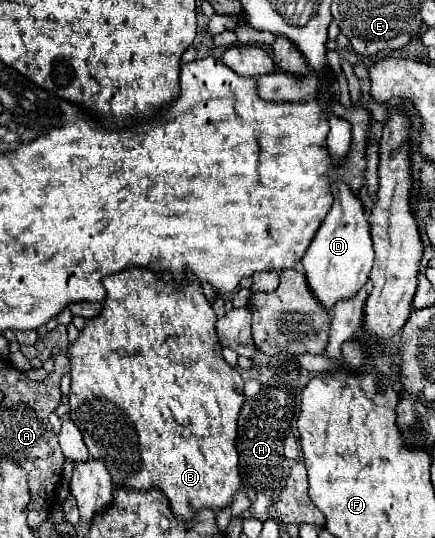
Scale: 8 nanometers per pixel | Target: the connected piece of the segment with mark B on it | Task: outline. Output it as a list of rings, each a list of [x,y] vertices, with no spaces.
[[[127,268],[119,274],[111,274],[103,278],[105,286],[105,302],[99,316],[85,322],[85,328],[79,332],[79,338],[69,344],[67,356],[71,364],[71,394],[69,394],[69,406],[71,406],[71,418],[79,426],[83,440],[89,448],[89,454],[97,460],[103,460],[109,474],[113,476],[115,486],[131,486],[139,490],[159,488],[169,498],[171,510],[179,520],[189,522],[195,514],[195,510],[207,506],[213,510],[221,510],[223,506],[231,506],[233,494],[241,488],[241,476],[239,476],[239,456],[235,450],[235,438],[237,438],[237,416],[245,402],[243,396],[243,378],[241,374],[227,366],[227,362],[221,356],[221,344],[215,334],[215,312],[211,310],[201,284],[197,278],[187,272],[183,278],[183,286],[179,286],[171,272],[153,272],[149,268]]]

